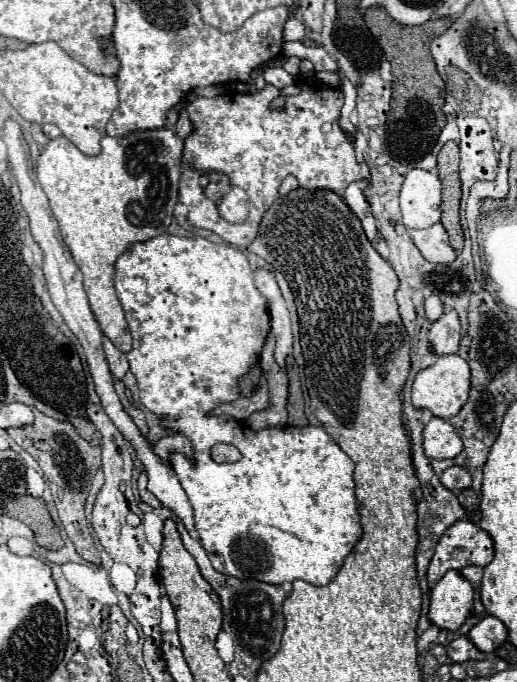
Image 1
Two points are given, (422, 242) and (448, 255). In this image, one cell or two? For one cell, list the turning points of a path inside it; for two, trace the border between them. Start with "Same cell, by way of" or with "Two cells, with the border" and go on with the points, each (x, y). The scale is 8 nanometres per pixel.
Same cell, by way of (428, 247)

